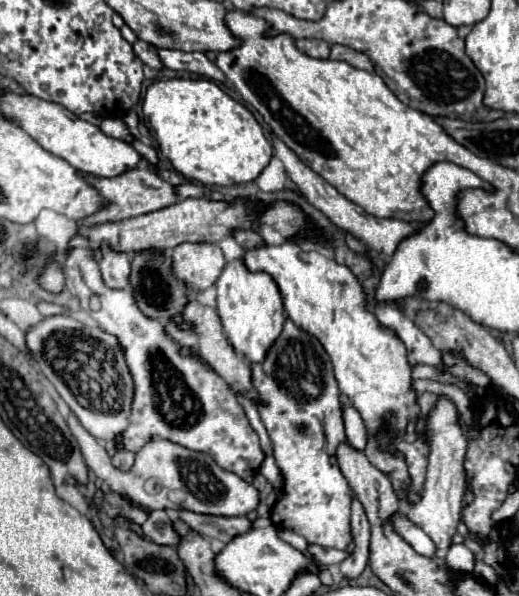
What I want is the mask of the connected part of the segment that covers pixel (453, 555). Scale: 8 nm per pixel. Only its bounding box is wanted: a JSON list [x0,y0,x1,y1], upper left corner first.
[446,544,474,574]

